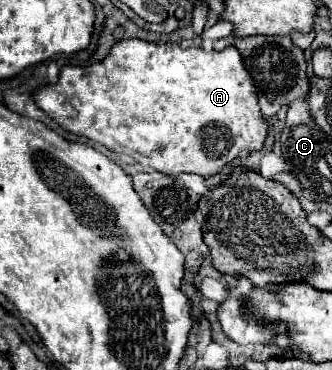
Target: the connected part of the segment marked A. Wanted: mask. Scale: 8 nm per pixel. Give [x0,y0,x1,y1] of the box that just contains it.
[33,39,267,175]

